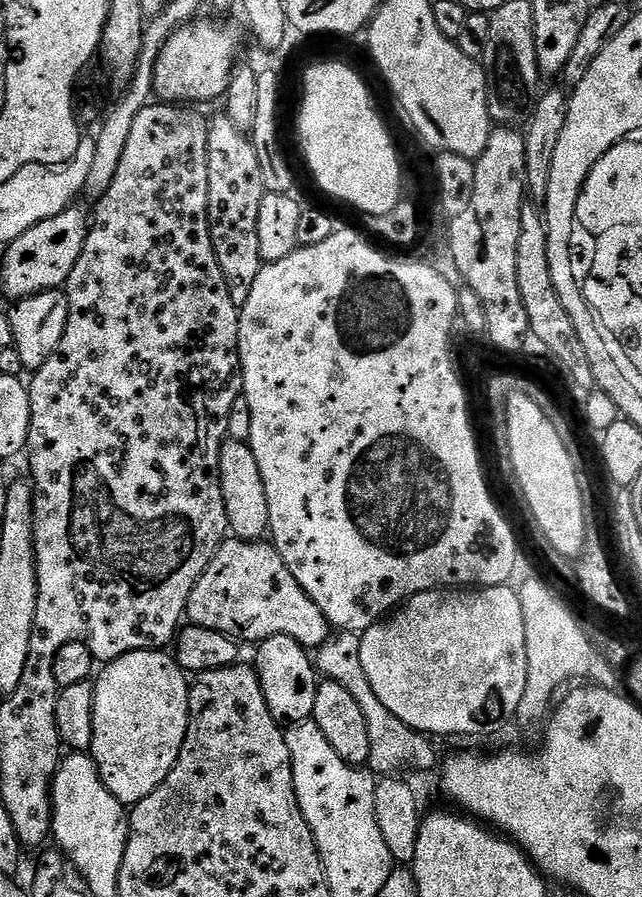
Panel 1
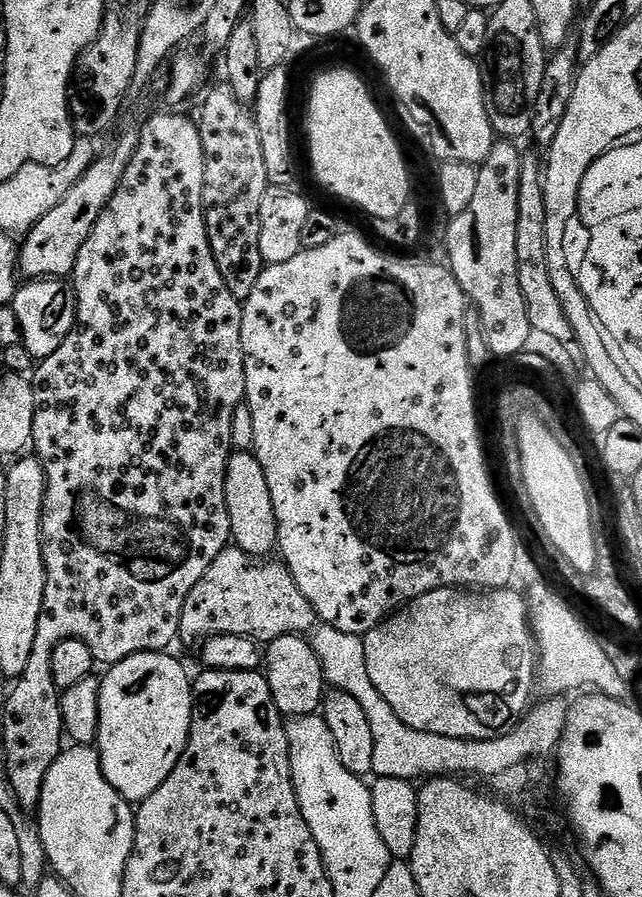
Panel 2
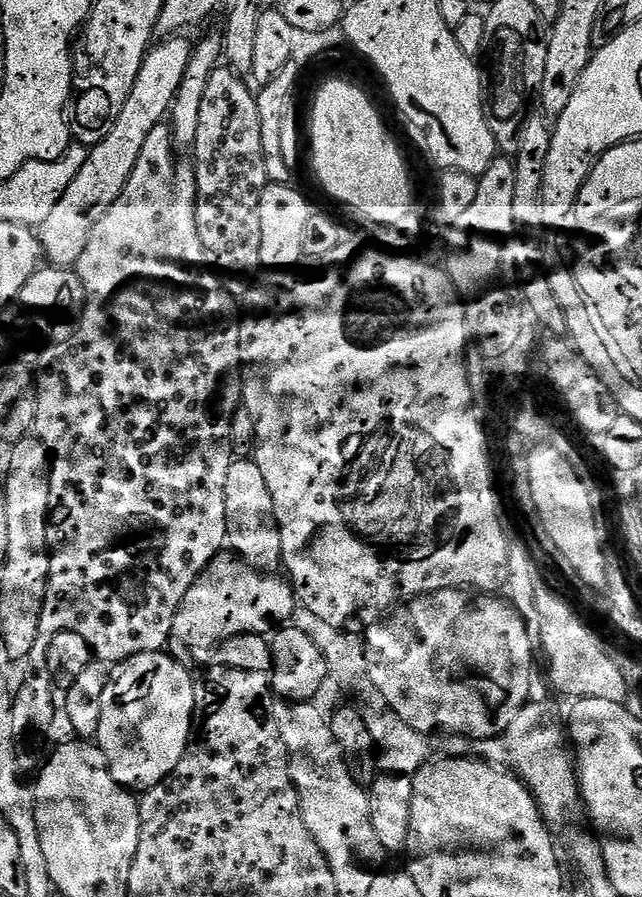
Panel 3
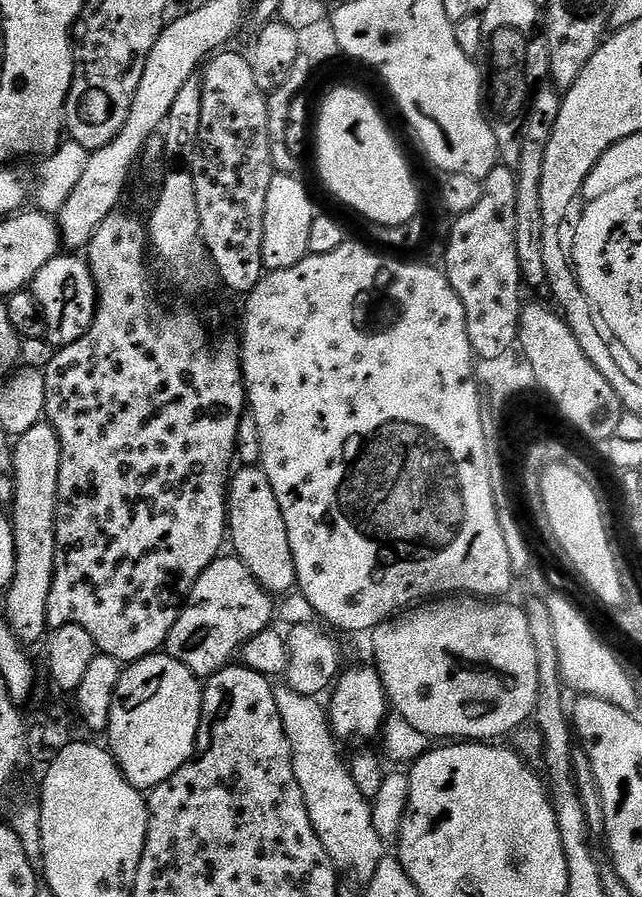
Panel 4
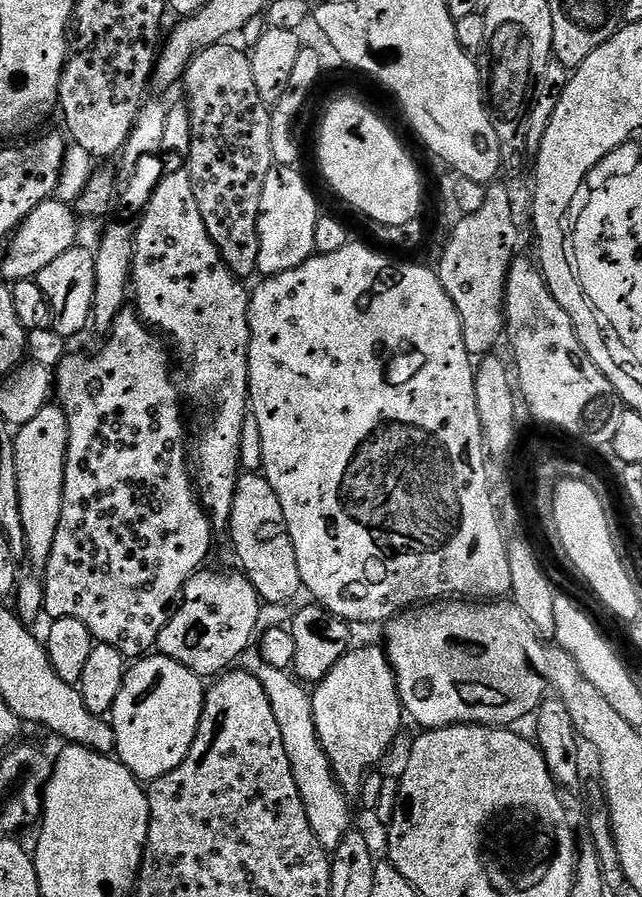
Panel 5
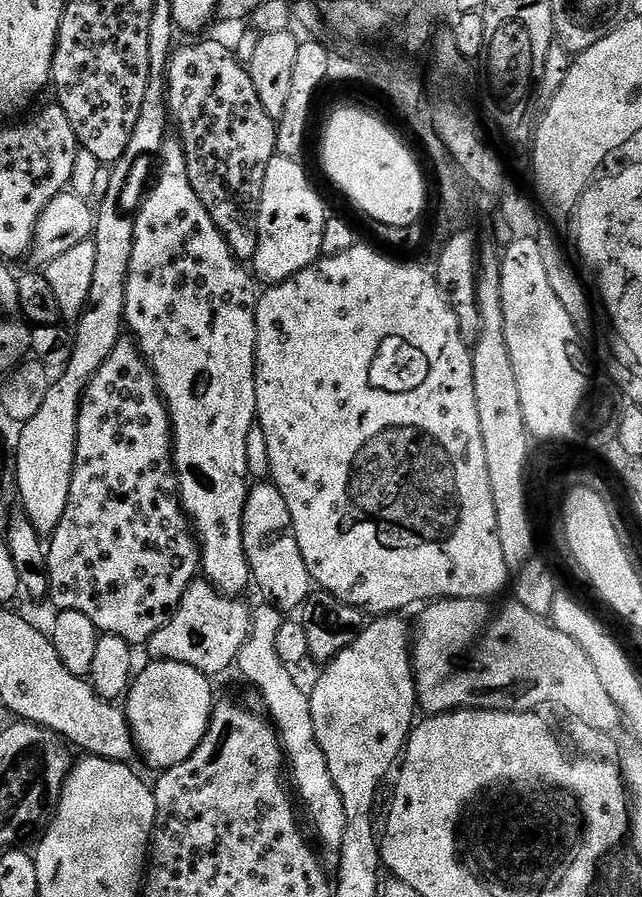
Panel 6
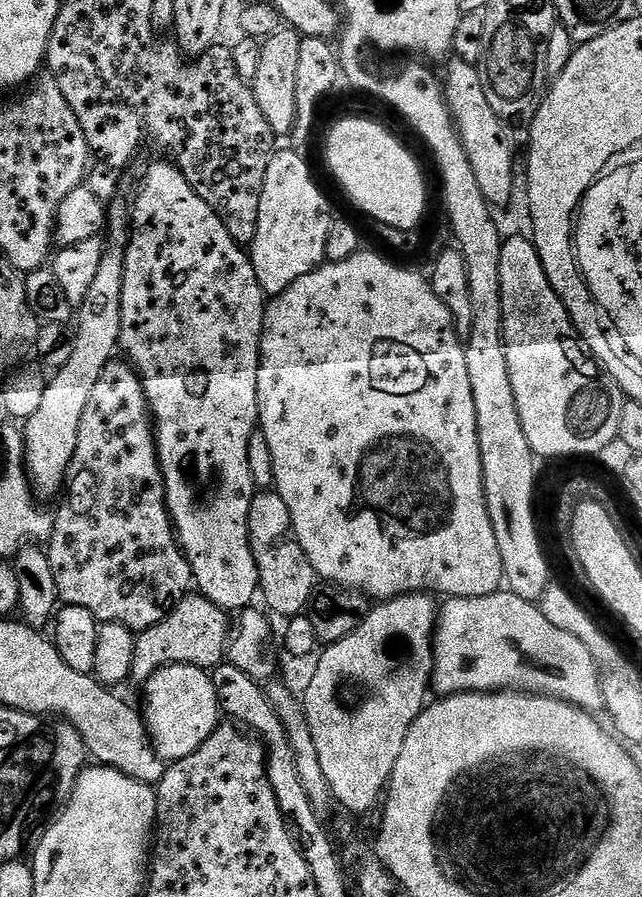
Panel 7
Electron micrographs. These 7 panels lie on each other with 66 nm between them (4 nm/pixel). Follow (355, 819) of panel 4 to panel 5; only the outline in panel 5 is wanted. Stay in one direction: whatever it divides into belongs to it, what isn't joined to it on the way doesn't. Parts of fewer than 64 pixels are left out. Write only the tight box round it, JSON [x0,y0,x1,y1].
[242,651,353,849]

